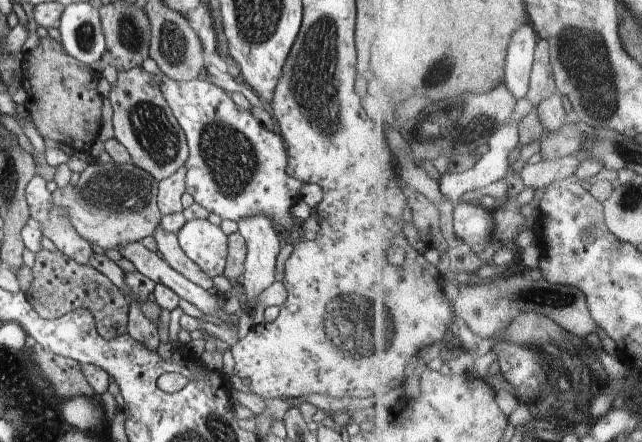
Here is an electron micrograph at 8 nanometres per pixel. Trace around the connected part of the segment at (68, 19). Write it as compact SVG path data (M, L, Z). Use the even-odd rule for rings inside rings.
M88 1L71 4L60 17L61 44L70 56L89 65L101 60L106 50L99 9Z

